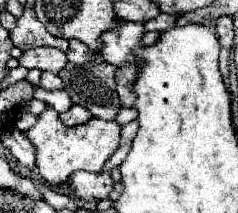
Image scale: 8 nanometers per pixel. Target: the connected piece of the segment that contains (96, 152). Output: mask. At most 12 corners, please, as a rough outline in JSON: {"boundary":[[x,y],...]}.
{"boundary":[[51,106],[27,130],[53,188],[71,174],[103,172],[121,126],[91,118],[61,124]]}

